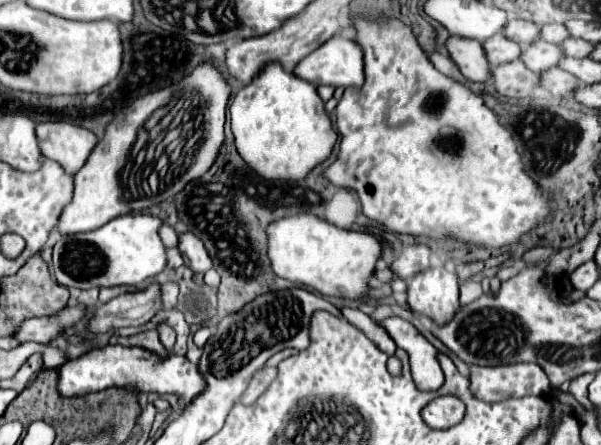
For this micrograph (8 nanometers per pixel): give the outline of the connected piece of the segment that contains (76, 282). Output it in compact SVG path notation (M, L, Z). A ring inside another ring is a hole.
M120 215L96 231L66 235L54 245L54 277L64 287L92 289L138 285L166 269L166 249L158 235L162 219L152 215Z

